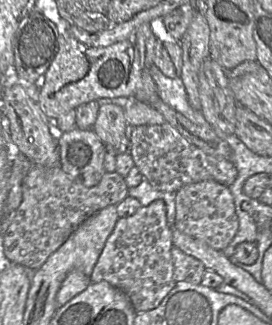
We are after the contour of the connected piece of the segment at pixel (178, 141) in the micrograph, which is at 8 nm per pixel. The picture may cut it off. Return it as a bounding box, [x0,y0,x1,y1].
[129,123,238,193]

